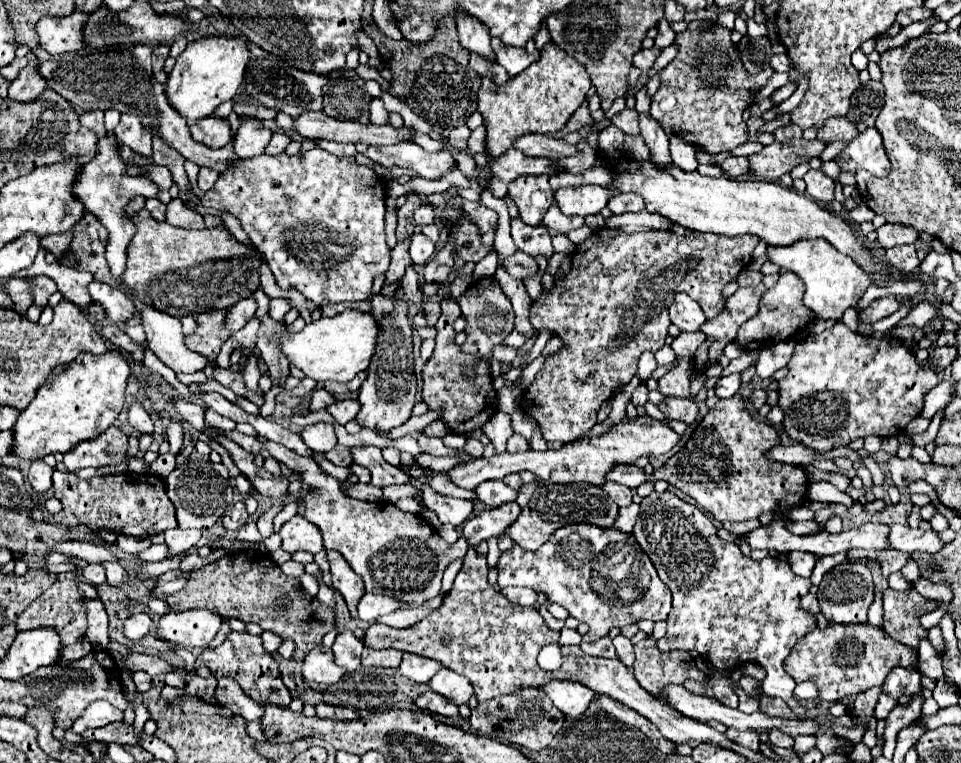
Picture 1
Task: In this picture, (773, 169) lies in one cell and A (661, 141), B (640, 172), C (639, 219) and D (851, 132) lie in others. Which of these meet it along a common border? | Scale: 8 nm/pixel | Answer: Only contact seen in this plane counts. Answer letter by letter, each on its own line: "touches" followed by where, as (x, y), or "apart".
A: apart
B: touches (766, 179)
C: apart
D: touches (821, 140)

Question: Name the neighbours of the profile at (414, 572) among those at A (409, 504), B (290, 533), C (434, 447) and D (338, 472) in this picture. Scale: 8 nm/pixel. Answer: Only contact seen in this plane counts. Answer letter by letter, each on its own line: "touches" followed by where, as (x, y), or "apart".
A: touches (407, 511)
B: touches (316, 527)
C: apart
D: touches (332, 476)

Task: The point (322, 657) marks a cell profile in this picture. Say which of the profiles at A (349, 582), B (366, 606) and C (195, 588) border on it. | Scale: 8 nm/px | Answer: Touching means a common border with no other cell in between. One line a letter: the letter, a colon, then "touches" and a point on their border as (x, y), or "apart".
A: apart
B: apart
C: touches (310, 650)

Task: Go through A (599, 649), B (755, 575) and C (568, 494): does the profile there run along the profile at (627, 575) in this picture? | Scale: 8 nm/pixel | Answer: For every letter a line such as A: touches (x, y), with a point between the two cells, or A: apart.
A: touches (596, 640)
B: touches (656, 572)
C: touches (562, 527)

